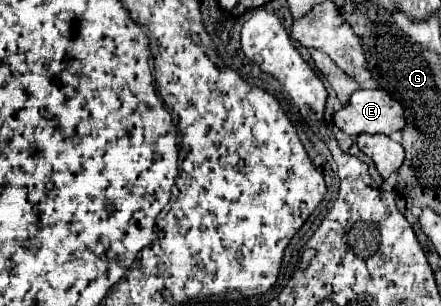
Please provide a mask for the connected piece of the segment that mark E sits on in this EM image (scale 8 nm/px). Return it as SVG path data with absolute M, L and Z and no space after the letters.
M356 90L342 110L334 112L334 124L350 134L390 134L404 128L404 110L384 90Z

